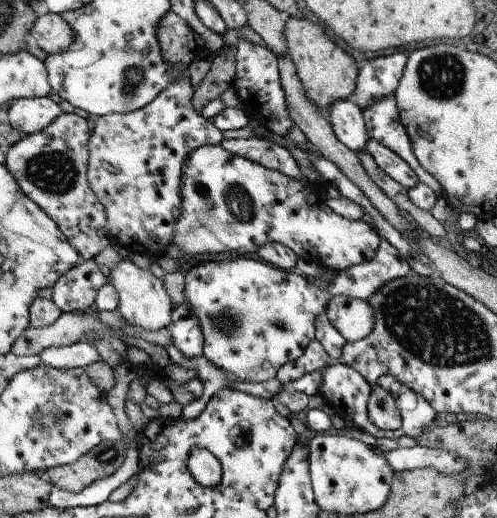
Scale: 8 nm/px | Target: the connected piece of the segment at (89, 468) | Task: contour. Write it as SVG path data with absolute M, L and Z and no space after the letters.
M123 439L101 441L74 463L46 470L52 487L78 493L94 480L114 473L123 462L126 442Z

